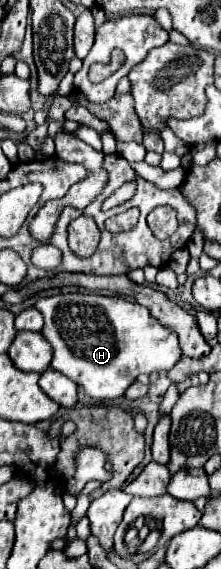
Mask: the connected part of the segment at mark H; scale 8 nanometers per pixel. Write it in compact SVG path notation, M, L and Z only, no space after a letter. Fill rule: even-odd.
M92 293L54 295L36 301L44 315L42 335L54 349L52 369L82 385L92 399L118 399L138 375L170 371L180 359L178 335L162 327L150 311L124 297L104 297Z

